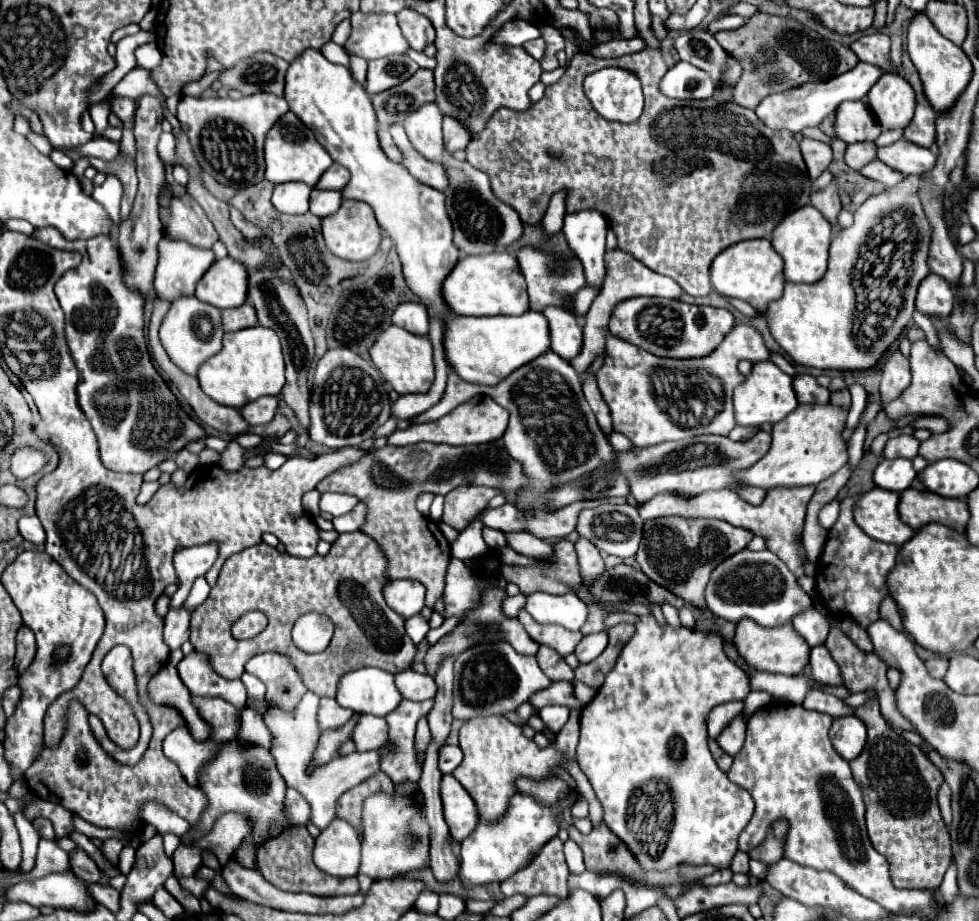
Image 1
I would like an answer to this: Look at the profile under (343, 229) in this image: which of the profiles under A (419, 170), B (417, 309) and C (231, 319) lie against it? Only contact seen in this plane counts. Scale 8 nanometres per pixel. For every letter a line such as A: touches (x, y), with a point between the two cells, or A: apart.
A: apart
B: apart
C: apart

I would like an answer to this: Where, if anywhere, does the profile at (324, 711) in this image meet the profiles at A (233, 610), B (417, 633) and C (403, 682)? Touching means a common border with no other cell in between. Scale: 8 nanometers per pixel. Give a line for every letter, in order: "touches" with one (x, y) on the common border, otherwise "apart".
A: touches (327, 696)
B: apart
C: apart

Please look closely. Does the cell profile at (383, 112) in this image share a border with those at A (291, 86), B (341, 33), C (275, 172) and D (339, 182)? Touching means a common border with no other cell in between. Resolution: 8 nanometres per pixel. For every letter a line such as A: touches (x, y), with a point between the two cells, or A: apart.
A: touches (374, 111)
B: apart
C: apart
D: apart

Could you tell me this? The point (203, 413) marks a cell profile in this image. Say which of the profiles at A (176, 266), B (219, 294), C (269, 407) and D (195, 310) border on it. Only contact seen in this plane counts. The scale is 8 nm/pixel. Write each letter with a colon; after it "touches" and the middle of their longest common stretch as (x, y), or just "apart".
A: touches (163, 300)
B: apart
C: touches (243, 417)
D: touches (165, 348)

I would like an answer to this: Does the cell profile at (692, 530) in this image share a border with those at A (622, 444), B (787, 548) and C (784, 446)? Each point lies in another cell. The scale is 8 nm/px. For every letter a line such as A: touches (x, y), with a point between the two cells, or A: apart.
A: apart
B: touches (705, 517)
C: apart

